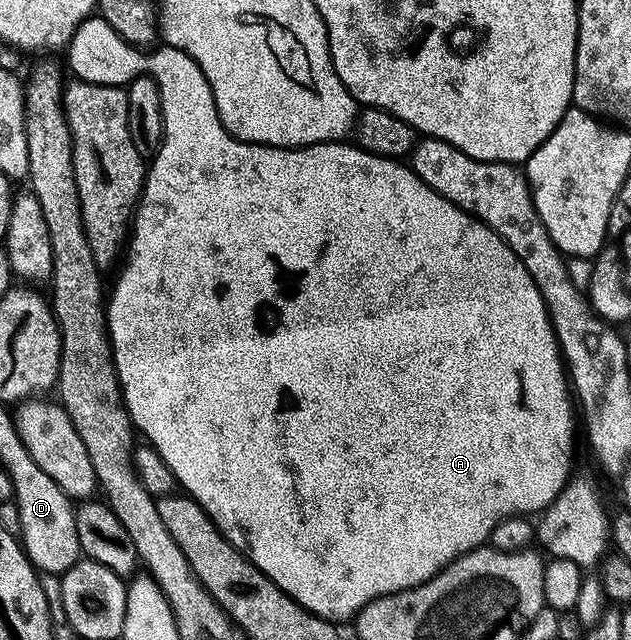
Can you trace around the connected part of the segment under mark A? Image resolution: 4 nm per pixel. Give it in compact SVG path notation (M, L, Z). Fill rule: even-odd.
M90 16L90 17L88 17L88 18L84 18L84 19L83 19L83 21L81 21L81 23L79 23L79 24L78 24L78 26L77 26L77 27L76 27L76 28L75 28L75 32L74 32L74 33L73 33L73 35L72 35L72 36L71 36L71 40L70 40L70 41L69 41L69 44L68 44L68 47L67 47L67 55L68 55L68 54L69 54L69 66L70 66L70 68L71 68L71 69L73 69L73 70L74 70L74 72L75 72L75 73L77 73L77 74L74 74L74 75L76 75L76 77L77 77L77 78L78 78L78 79L81 79L81 80L92 80L92 81L94 81L94 82L103 82L103 83L105 83L105 85L106 85L106 86L120 86L120 87L124 87L124 86L125 86L125 85L126 85L126 84L128 84L128 83L130 83L130 82L132 82L132 81L133 81L133 79L135 79L135 78L140 78L140 77L142 77L142 76L145 76L145 75L148 75L148 77L150 77L150 78L153 78L153 79L154 79L154 80L155 80L155 84L159 84L159 92L160 92L160 93L161 93L161 103L162 103L162 104L163 104L163 120L164 120L164 121L165 121L165 139L164 139L164 140L162 140L162 141L161 141L161 147L159 147L159 148L158 148L158 150L157 150L157 153L156 153L156 154L154 154L154 155L152 155L152 158L151 158L151 161L150 161L150 162L149 162L149 163L148 163L148 166L147 166L147 173L146 173L146 176L145 176L145 187L143 187L143 189L142 189L142 190L141 190L141 201L140 201L140 202L138 202L138 203L137 203L137 208L136 208L136 211L135 211L135 213L134 213L134 215L133 215L133 217L132 217L132 219L131 219L131 233L130 233L130 234L129 234L129 235L128 235L128 238L127 238L127 249L126 249L126 250L125 250L125 251L124 251L124 254L123 254L123 261L122 261L122 262L121 262L121 263L120 263L120 266L121 266L121 265L122 265L122 266L121 266L121 275L119 275L119 276L118 276L118 278L117 278L117 283L115 283L115 284L114 284L114 286L113 286L113 291L112 291L112 290L111 290L111 289L110 289L110 290L109 290L109 291L108 291L108 294L107 294L107 305L106 305L106 307L105 307L105 325L106 325L106 326L108 326L108 328L109 328L109 342L110 342L110 344L111 344L111 345L112 345L112 346L113 346L113 363L114 363L114 364L115 364L115 372L116 372L116 373L117 373L117 379L118 379L118 380L119 380L119 384L120 384L120 385L121 385L121 399L123 399L123 401L124 401L124 402L125 402L125 407L126 407L126 408L127 408L127 412L128 412L128 413L129 413L129 418L130 418L130 420L131 420L131 421L132 421L132 422L133 422L133 424L134 424L134 427L135 427L135 430L136 430L136 433L137 433L137 434L138 434L138 435L140 435L140 437L141 437L141 434L142 434L142 436L143 436L143 437L145 437L145 438L142 438L142 439L144 439L144 441L145 441L145 442L146 442L146 443L148 443L148 445L150 445L150 446L152 446L152 447L153 447L153 449L154 449L154 450L157 450L157 451L158 451L158 452L159 452L159 456L160 456L160 457L161 457L161 459L163 459L163 461L164 461L164 462L165 462L165 463L166 463L166 464L167 464L167 468L171 468L171 472L172 472L172 473L173 473L173 477L174 477L174 479L175 479L175 482L176 482L176 485L177 485L177 486L178 486L178 487L180 487L180 489L181 489L181 490L182 490L182 491L184 491L184 493L185 493L185 494L186 494L186 495L188 495L188 497L191 497L191 498L193 498L193 499L195 499L195 500L196 500L196 502L197 502L197 503L198 503L198 504L200 504L200 506L201 506L201 507L202 507L202 508L203 508L203 512L204 512L204 513L205 513L205 515L206 515L206 516L208 516L208 517L209 517L209 518L210 518L210 520L212 520L212 522L214 522L214 524L216 524L216 525L217 525L217 527L218 527L218 528L219 528L219 532L220 532L220 533L221 533L221 534L222 534L222 535L223 535L223 537L224 537L224 538L226 538L226 540L228 540L228 541L229 541L229 543L230 543L230 544L231 544L231 545L233 545L233 547L234 547L234 548L236 548L236 549L237 549L237 550L240 550L240 551L241 551L241 553L242 553L242 554L244 554L244 555L246 555L246 556L247 556L247 557L248 557L248 559L249 559L249 561L250 561L250 562L253 562L253 563L254 563L254 564L255 564L255 568L259 568L259 569L260 569L260 570L262 570L262 571L263 571L263 572L264 572L264 573L265 573L265 575L266 575L266 576L267 576L267 577L268 577L268 578L270 578L270 580L272 580L272 581L273 581L273 583L274 583L274 584L275 584L275 585L277 585L277 586L278 586L278 588L280 588L280 590L282 590L282 591L283 591L283 592L287 592L287 596L291 596L291 600L295 600L295 601L296 601L296 602L298 602L298 603L299 603L299 605L300 605L300 606L302 606L302 607L303 607L303 608L307 608L307 609L308 609L308 610L309 610L309 611L311 611L311 613L312 613L312 614L314 614L314 615L315 615L315 616L319 616L319 617L320 617L320 618L326 618L326 620L327 620L327 621L329 621L329 622L332 622L332 623L334 623L334 624L342 624L342 623L341 623L341 622L345 622L345 621L347 621L347 620L348 620L348 618L349 618L349 621L350 621L350 620L353 620L353 619L356 619L356 616L357 616L357 614L358 614L358 612L360 612L360 611L361 611L361 609L362 609L362 608L363 608L363 607L364 607L364 606L366 606L366 604L368 604L368 603L369 603L369 602L370 602L370 601L371 601L371 600L375 600L375 599L376 599L376 598L379 598L379 597L381 597L381 595L382 595L382 594L394 594L394 593L395 593L395 592L399 592L399 591L400 591L400 590L410 590L410 589L411 589L411 588L415 588L415 587L416 587L416 586L418 586L418 585L419 585L419 584L423 584L423 583L424 583L424 582L426 582L426 581L427 581L427 580L431 580L431 579L432 579L432 578L434 578L434 577L435 577L435 576L436 576L436 575L437 575L437 574L438 574L438 572L440 572L440 570L442 570L442 569L443 569L443 568L447 568L447 567L448 567L448 566L449 566L449 565L450 565L450 564L451 564L451 563L452 563L452 562L454 562L454 561L455 561L455 559L456 559L456 558L458 558L458 557L459 557L459 556L463 556L463 555L464 555L464 554L466 554L466 553L467 553L467 552L471 552L471 551L472 551L472 550L475 550L475 549L477 549L477 547L478 547L478 546L483 546L483 545L486 545L486 543L488 543L488 541L489 541L489 537L490 537L490 536L491 536L491 532L492 532L492 531L493 531L493 529L494 529L494 528L495 528L495 524L499 524L499 523L500 523L500 522L502 522L502 521L503 521L503 520L507 520L507 519L508 519L508 518L516 518L516 517L518 517L518 516L529 516L529 515L532 515L532 513L531 513L531 512L532 512L532 510L537 510L537 511L536 511L536 512L541 512L541 511L544 511L544 509L545 509L545 507L546 507L546 506L550 506L550 504L551 504L551 503L553 503L553 502L554 502L554 501L555 501L555 499L557 499L557 497L558 497L558 496L559 496L559 492L560 492L560 491L561 491L561 489L563 489L563 487L565 487L565 484L566 484L566 482L568 482L568 481L569 481L569 479L570 479L570 477L571 477L571 475L572 475L572 474L573 474L573 473L574 473L574 470L573 470L573 414L574 414L574 418L575 418L575 402L574 402L574 399L573 399L573 398L572 398L572 397L571 397L571 382L570 382L570 379L569 379L569 378L568 378L568 377L567 377L567 367L566 367L566 365L565 365L565 363L564 363L564 361L563 361L563 359L562 359L562 356L561 356L561 347L560 347L560 346L558 346L558 344L557 344L557 337L556 337L556 336L555 336L555 332L554 332L554 331L553 331L553 324L552 324L552 322L550 322L550 321L549 321L549 310L548 310L548 308L546 308L546 307L545 307L545 301L544 301L544 300L543 300L543 296L542 296L542 295L541 295L541 293L540 293L540 292L539 292L539 288L538 288L538 287L537 287L537 285L536 285L536 284L535 284L535 280L534 280L534 279L533 279L533 277L532 277L532 276L531 276L531 272L527 272L527 268L526 268L526 267L525 267L525 266L524 266L524 265L523 265L523 263L522 263L522 262L521 262L521 261L520 261L520 260L519 260L519 256L518 256L518 255L517 255L517 253L515 253L515 252L514 252L514 250L513 250L513 249L511 249L511 248L510 248L510 247L509 247L509 245L507 245L507 243L506 243L506 242L505 242L505 241L503 241L503 239L501 239L501 237L499 237L499 236L498 236L498 235L497 235L497 234L496 234L496 233L495 233L495 232L494 232L494 231L493 231L493 229L491 229L491 227L489 227L489 226L484 226L484 225L483 225L483 224L482 224L482 222L479 222L479 221L477 221L477 219L476 219L476 217L474 217L474 215L472 215L472 214L468 214L468 213L467 213L467 212L466 212L466 210L460 210L460 208L459 208L459 207L458 207L458 206L457 206L457 205L455 205L455 204L454 204L454 202L452 202L452 201L451 201L451 200L447 200L447 199L446 199L446 198L444 198L444 197L443 197L443 195L442 195L442 194L440 194L440 193L439 193L439 192L435 192L435 191L434 191L434 190L433 190L433 189L432 189L432 188L430 188L430 186L428 186L428 184L426 184L426 182L424 182L424 181L423 181L423 180L419 180L419 176L418 176L418 175L417 175L417 173L416 173L416 172L415 172L415 171L413 171L413 170L412 170L412 168L410 168L410 167L409 167L409 166L408 166L408 165L406 165L406 163L405 163L405 166L404 166L404 164L403 164L403 163L404 163L404 161L401 161L401 160L398 160L398 159L396 159L396 158L391 158L391 157L388 157L388 156L386 156L386 155L383 155L383 154L375 154L375 153L372 153L372 152L370 152L370 151L367 151L367 150L362 150L362 149L361 149L361 147L360 147L360 146L358 146L358 145L356 145L356 144L350 144L350 146L348 146L348 144L347 144L347 143L348 143L348 141L345 141L345 140L342 140L342 141L339 141L339 142L320 142L320 143L319 143L319 144L311 144L311 145L310 145L310 146L264 146L264 145L263 145L263 144L259 144L259 143L258 143L258 142L244 142L244 141L243 141L243 140L239 140L239 139L238 139L238 138L235 138L235 137L233 137L233 135L232 135L232 134L229 134L229 133L228 133L228 132L227 132L227 128L226 128L226 127L225 127L225 126L224 126L224 124L223 124L223 123L221 123L221 121L220 121L220 120L219 120L219 116L218 116L218 115L217 115L217 110L216 110L216 109L215 109L215 107L214 107L214 106L213 106L213 93L212 93L212 92L211 92L211 84L207 84L207 76L203 76L203 72L202 72L202 71L201 71L201 69L200 69L200 68L199 68L199 64L195 64L195 60L191 60L191 56L187 56L187 52L183 52L183 51L182 51L182 50L180 50L180 49L179 49L179 48L175 48L175 47L174 47L174 46L166 46L166 45L164 45L164 44L161 44L161 45L158 45L158 46L157 46L157 47L156 47L156 48L153 48L153 49L150 49L150 50L149 50L149 51L148 51L148 52L146 52L146 51L145 51L145 50L144 50L144 49L141 49L141 48L134 48L134 47L132 47L132 46L130 46L130 45L129 45L129 43L128 43L128 42L125 42L125 41L124 41L124 40L123 40L123 39L121 39L121 38L120 38L120 36L118 36L118 35L117 35L117 34L116 34L116 32L114 32L114 31L113 31L113 30L112 30L112 29L111 29L111 28L110 28L110 26L108 26L108 24L106 24L106 22L105 22L105 21L103 21L103 19L101 19L101 18L100 18L100 17L99 17L99 16Z

